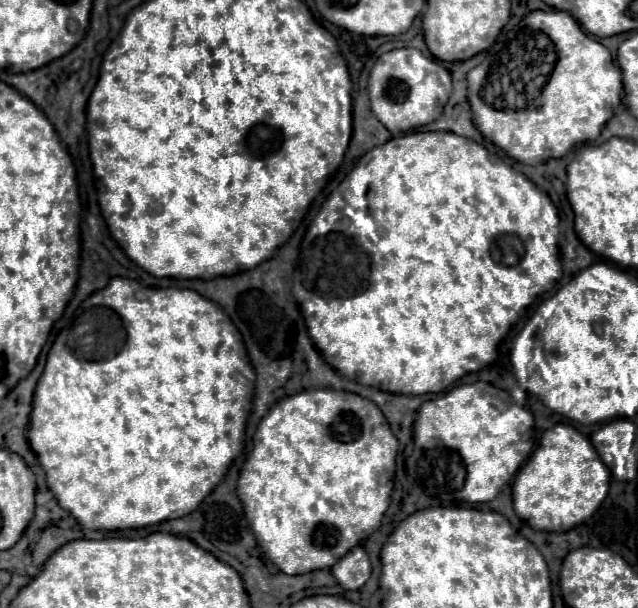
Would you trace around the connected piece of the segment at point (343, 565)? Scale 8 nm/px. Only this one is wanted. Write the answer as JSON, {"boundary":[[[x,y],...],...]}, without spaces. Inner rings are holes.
{"boundary":[[[354,547],[332,567],[332,575],[344,589],[360,589],[370,577],[370,561],[364,547]]]}

